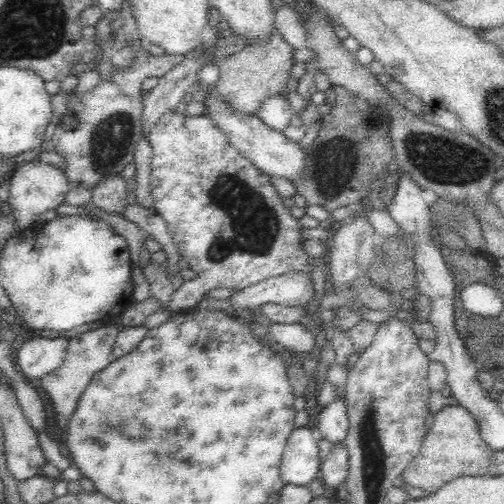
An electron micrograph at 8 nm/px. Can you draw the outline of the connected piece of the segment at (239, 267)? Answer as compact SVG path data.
M175 109L168 110L168 112L160 116L154 124L149 136L149 143L152 147L152 158L150 158L150 169L152 169L152 176L150 176L150 185L152 185L152 195L154 195L153 208L162 216L168 225L168 230L172 233L172 239L180 257L188 262L190 268L196 276L192 280L184 282L178 290L172 294L172 300L169 305L170 312L184 312L192 310L197 305L204 304L204 298L210 290L222 288L230 289L232 291L240 291L248 286L257 284L258 282L267 280L268 278L275 278L279 275L292 273L298 271L298 268L304 273L310 273L313 276L313 268L311 267L312 258L306 255L303 248L301 225L294 218L282 203L282 196L277 193L274 185L269 181L270 176L265 174L254 163L240 154L240 151L234 148L226 138L226 135L218 128L218 125L208 117L208 115L188 116L186 114L175 113Z

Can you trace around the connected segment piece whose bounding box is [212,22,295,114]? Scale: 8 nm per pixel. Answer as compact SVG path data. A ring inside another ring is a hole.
M274 22L274 28L272 28L272 32L270 32L269 40L266 43L257 43L256 45L248 45L243 50L240 50L238 53L232 54L230 56L227 56L224 58L224 60L220 60L220 62L217 63L219 66L220 71L220 78L218 79L218 82L216 82L215 85L213 85L213 90L217 92L217 95L222 99L226 100L227 103L238 112L241 112L243 114L258 114L258 110L260 108L260 104L266 100L266 98L270 98L271 96L274 96L276 94L279 94L281 91L286 91L286 84L288 82L288 71L290 70L291 66L294 64L292 62L292 55L294 55L294 49L282 39L281 34L277 31L277 28L275 28L275 22Z

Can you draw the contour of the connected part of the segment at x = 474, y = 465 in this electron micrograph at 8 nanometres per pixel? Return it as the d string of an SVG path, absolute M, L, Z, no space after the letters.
M446 405L437 412L432 426L427 430L422 441L418 456L402 474L403 484L407 484L407 488L411 486L422 488L429 494L436 492L455 478L464 475L484 476L488 472L494 450L482 440L476 419L463 406Z

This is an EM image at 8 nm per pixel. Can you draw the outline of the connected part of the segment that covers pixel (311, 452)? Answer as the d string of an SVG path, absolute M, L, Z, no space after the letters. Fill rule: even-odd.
M298 427L292 431L288 437L282 460L279 466L279 484L293 484L296 486L306 486L314 480L320 478L321 462L318 456L318 437L316 432L306 427Z

